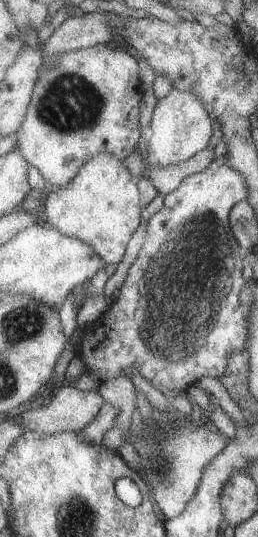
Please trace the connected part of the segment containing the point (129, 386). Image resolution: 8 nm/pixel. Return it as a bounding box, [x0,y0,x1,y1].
[97,376,136,433]

